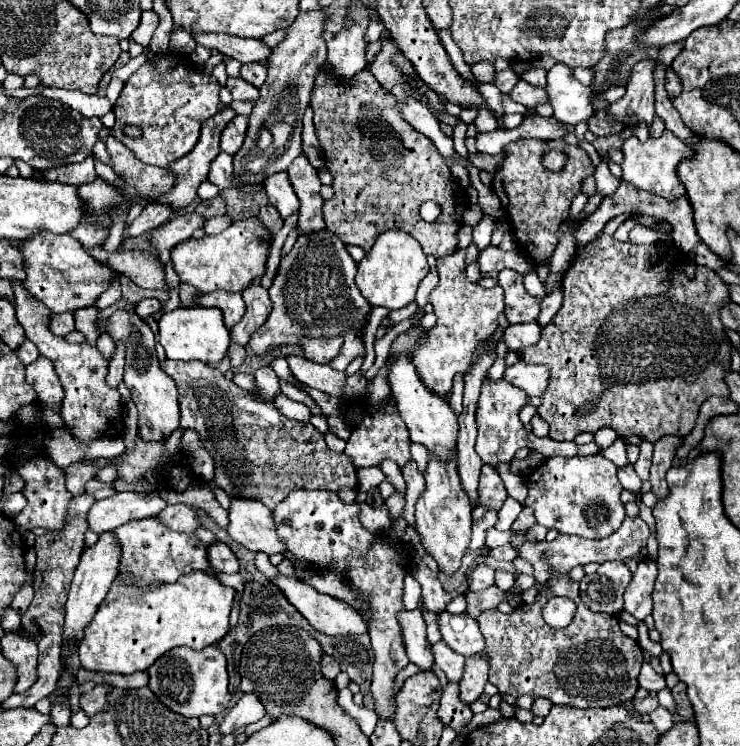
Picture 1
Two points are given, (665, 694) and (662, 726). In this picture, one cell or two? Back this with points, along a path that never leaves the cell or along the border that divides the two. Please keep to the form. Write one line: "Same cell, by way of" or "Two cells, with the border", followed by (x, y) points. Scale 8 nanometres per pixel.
Two cells, with the border (660, 705), (663, 706), (663, 708), (669, 710), (669, 712), (672, 712), (672, 714)

